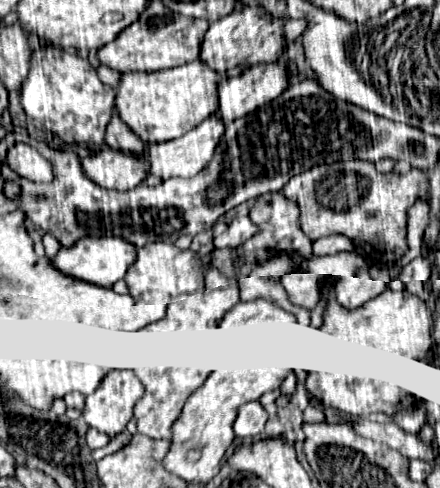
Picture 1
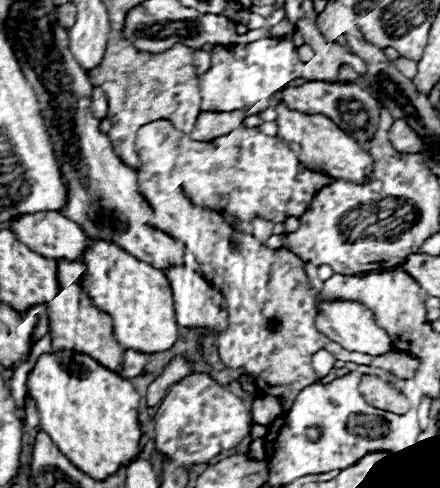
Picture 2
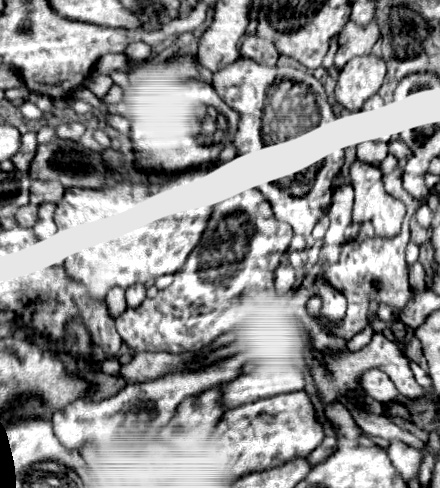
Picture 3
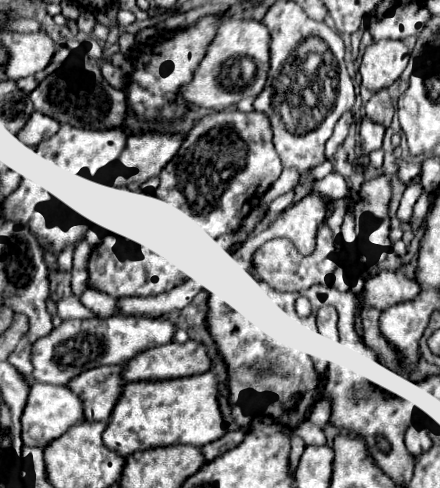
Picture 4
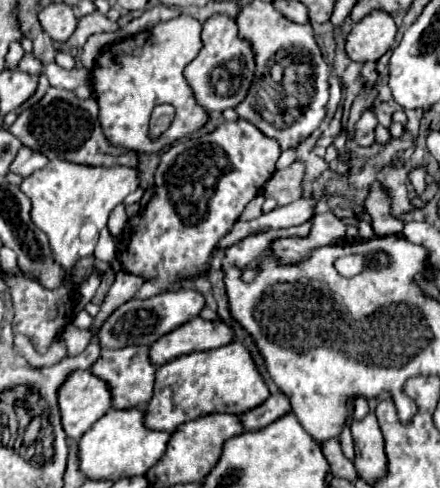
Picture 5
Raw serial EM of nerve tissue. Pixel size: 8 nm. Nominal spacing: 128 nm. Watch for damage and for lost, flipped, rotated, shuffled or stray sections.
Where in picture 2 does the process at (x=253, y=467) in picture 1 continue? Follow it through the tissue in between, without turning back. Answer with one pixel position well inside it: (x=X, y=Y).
(x=439, y=50)

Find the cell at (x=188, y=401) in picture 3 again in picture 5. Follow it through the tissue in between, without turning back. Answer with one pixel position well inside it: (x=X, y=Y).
(x=128, y=370)

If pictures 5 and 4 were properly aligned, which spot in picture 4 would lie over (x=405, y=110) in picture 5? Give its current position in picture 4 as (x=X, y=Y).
(x=406, y=140)

